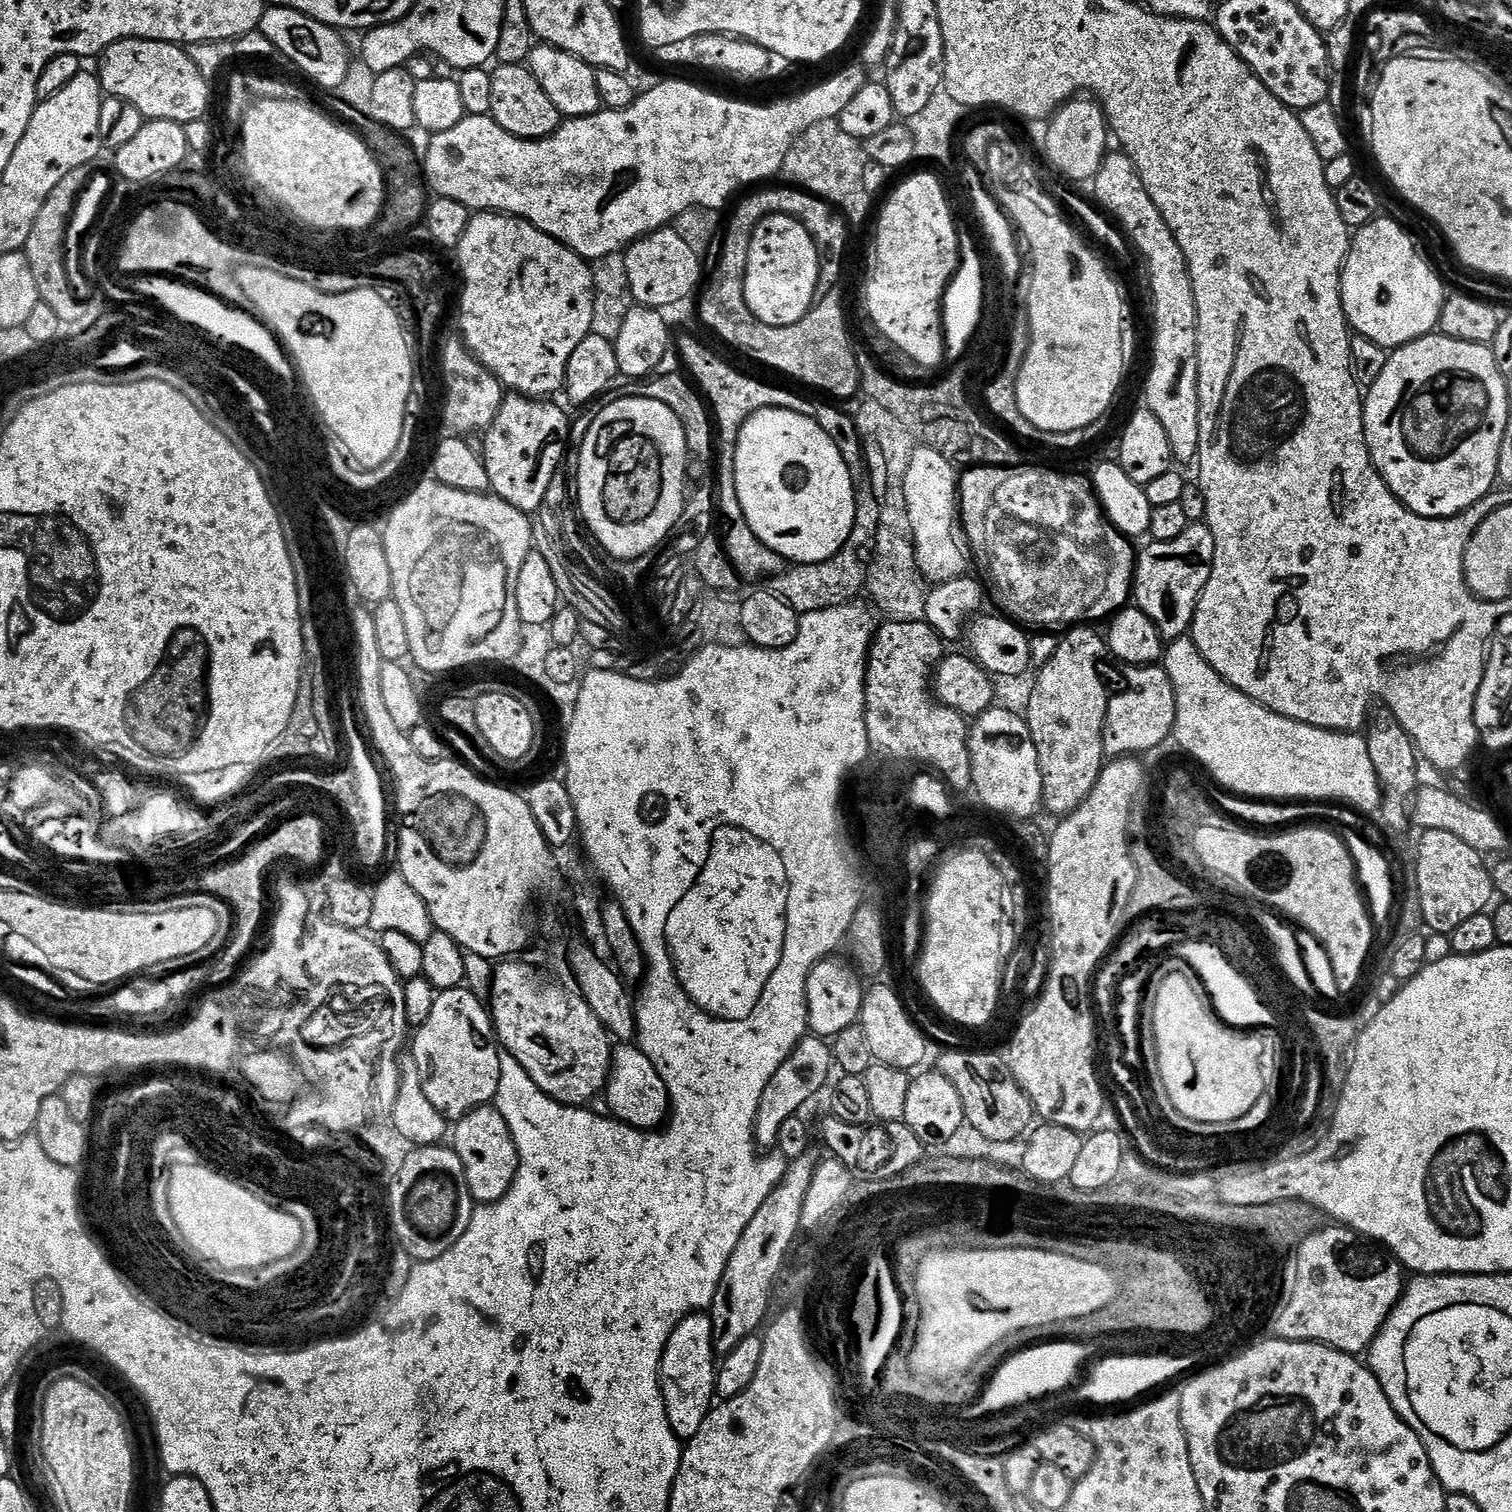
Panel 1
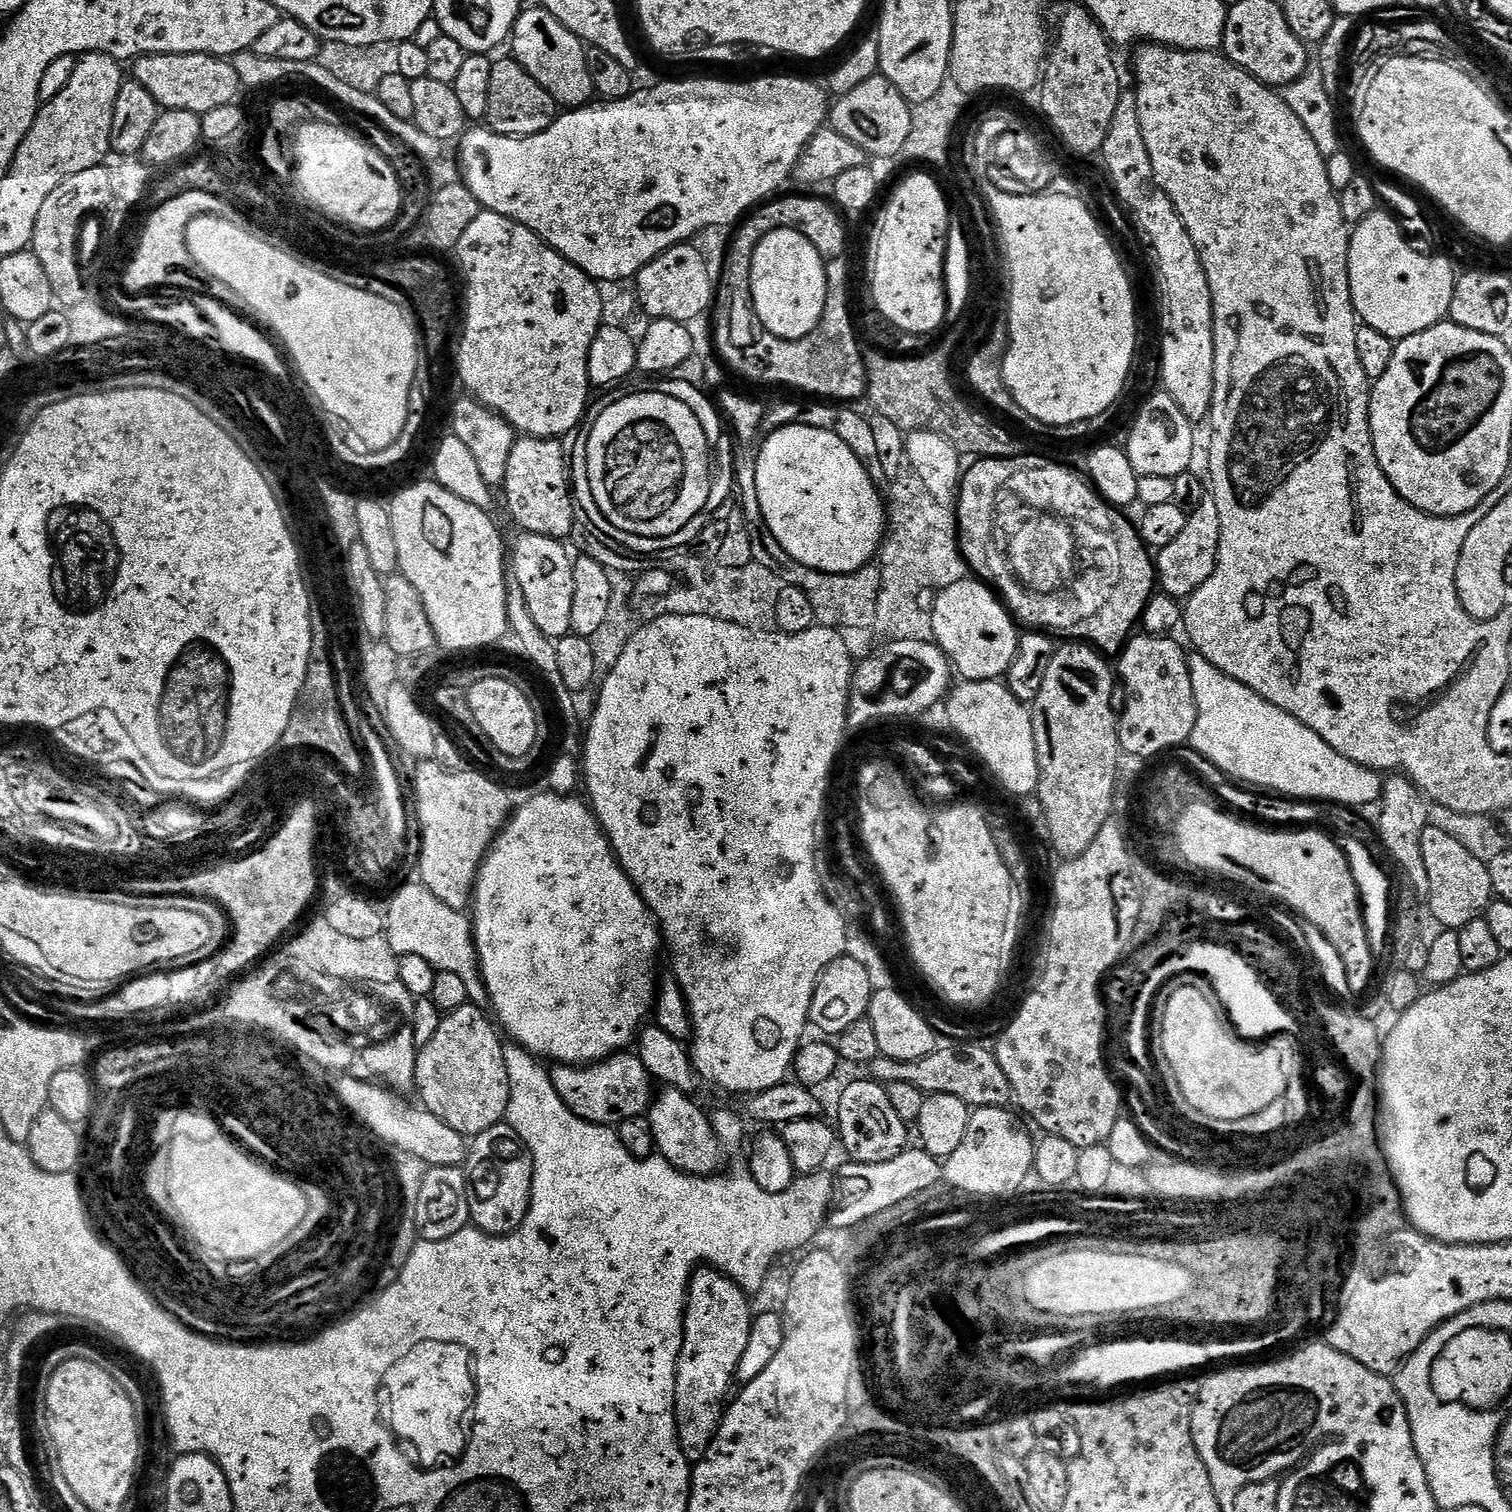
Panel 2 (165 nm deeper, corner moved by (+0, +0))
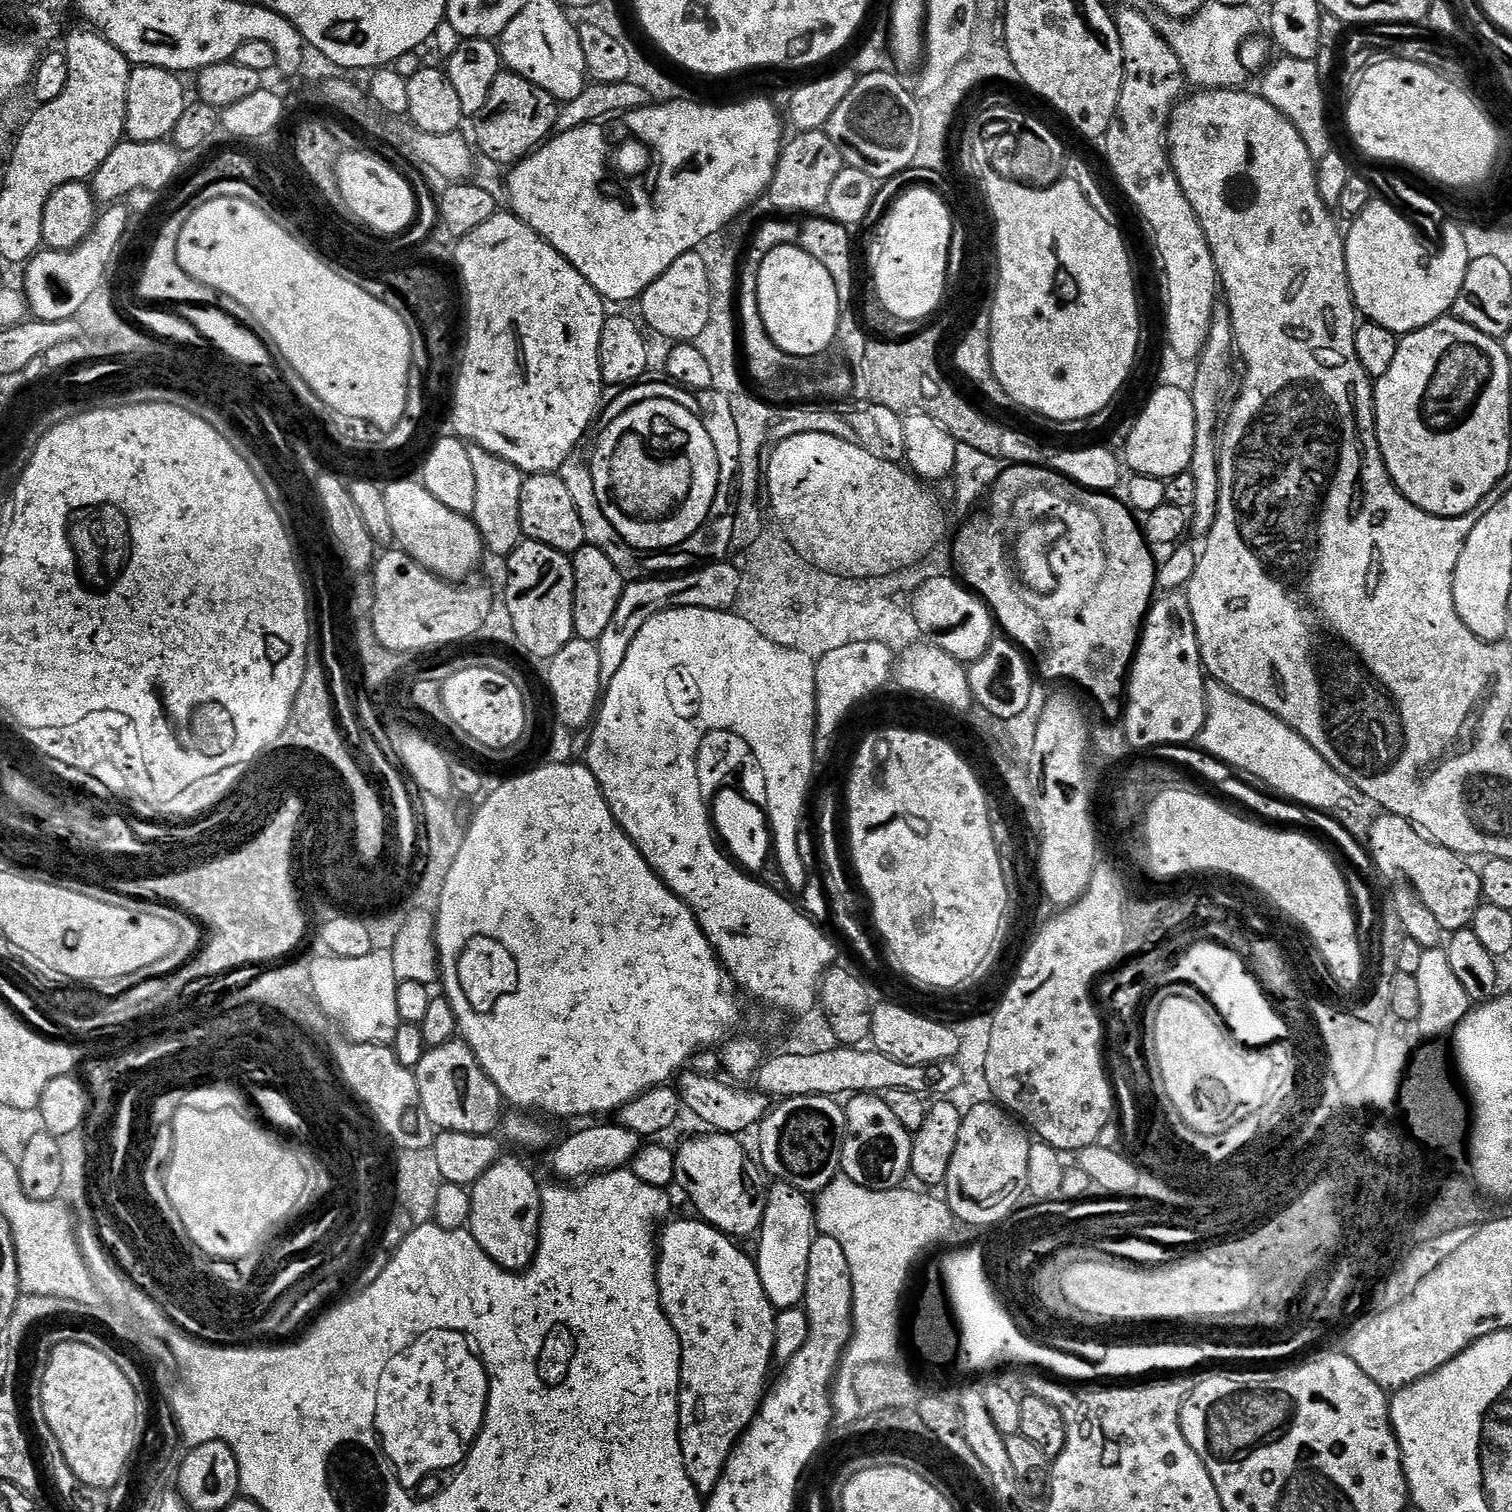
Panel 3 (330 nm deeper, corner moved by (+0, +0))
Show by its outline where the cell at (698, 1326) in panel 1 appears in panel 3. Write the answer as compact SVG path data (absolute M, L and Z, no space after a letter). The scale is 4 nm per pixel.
M699 1218L691 1219L673 1219L663 1225L658 1236L656 1277L664 1313L680 1336L682 1462L696 1491L701 1497L707 1498L714 1486L718 1486L718 1478L730 1454L736 1449L740 1435L750 1427L752 1419L758 1414L764 1393L770 1387L778 1312L768 1301L755 1259L749 1253L747 1256L736 1245L739 1243L733 1237L725 1236Z

